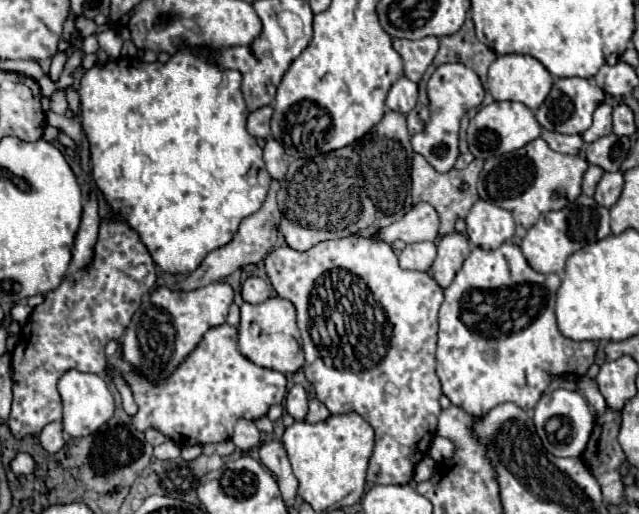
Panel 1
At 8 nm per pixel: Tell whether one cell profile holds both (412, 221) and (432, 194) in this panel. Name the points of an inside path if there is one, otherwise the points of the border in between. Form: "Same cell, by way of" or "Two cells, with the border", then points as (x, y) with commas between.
Two cells, with the border (411, 205), (419, 204), (419, 202), (427, 202), (427, 204), (431, 204), (431, 206), (435, 207), (435, 210), (437, 210), (440, 216), (440, 237)

